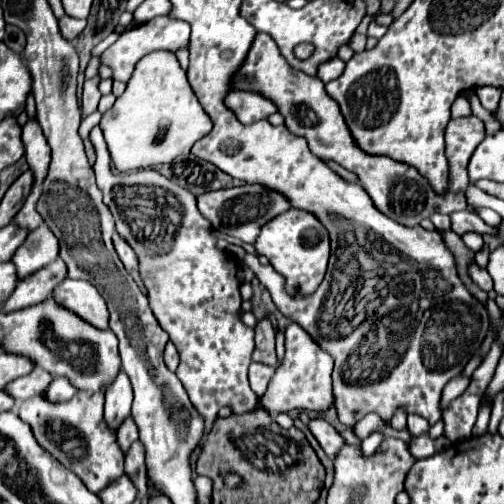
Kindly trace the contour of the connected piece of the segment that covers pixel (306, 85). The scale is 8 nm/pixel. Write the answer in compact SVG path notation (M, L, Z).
M260 32L252 48L248 52L248 58L244 66L238 70L232 82L234 88L242 90L256 90L264 94L266 98L272 98L276 102L280 114L284 114L284 124L288 130L296 136L302 136L308 140L312 154L316 154L322 160L334 160L340 166L344 166L350 172L356 172L360 176L360 182L368 196L372 198L374 206L382 210L388 218L404 224L404 226L416 226L424 218L428 218L432 212L450 214L454 210L464 210L468 206L466 202L466 188L468 188L468 174L466 166L476 150L476 146L484 140L484 122L476 116L468 118L456 118L450 120L445 128L445 156L450 166L448 172L448 188L444 194L436 194L432 186L424 180L420 172L414 172L414 166L408 166L404 162L386 158L386 156L374 156L364 152L356 140L352 138L344 116L338 110L338 104L334 98L328 98L328 92L320 78L308 76L296 68L292 68L286 58L280 54L276 42L272 42L270 34Z

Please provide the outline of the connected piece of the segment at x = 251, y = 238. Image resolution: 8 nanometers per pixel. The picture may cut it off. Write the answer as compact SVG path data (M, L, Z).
M258 184L222 188L222 190L214 190L214 192L206 192L206 194L198 196L198 210L212 224L212 228L222 234L228 234L232 238L238 238L244 244L254 244L260 234L260 228L268 220L278 216L280 212L286 212L288 208L290 208L288 200L284 200L282 194L270 192Z

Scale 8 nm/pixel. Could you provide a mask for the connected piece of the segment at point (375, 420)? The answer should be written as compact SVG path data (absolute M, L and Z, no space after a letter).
M376 413L367 414L353 427L354 433L362 441L373 432L381 432L384 438L398 438L408 443L411 440L407 429L402 431L394 430L389 423L384 422Z

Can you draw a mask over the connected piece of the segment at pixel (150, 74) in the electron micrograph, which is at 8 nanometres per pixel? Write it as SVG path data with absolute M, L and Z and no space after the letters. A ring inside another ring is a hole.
M156 50L156 52L150 52L138 60L138 64L126 84L124 94L118 96L114 106L102 114L100 128L104 132L104 140L108 144L112 164L116 166L116 170L130 172L130 170L142 170L142 168L166 164L182 154L188 154L190 148L194 146L194 142L212 130L212 120L200 106L192 86L188 84L186 72L180 66L180 62L176 60L174 52Z

